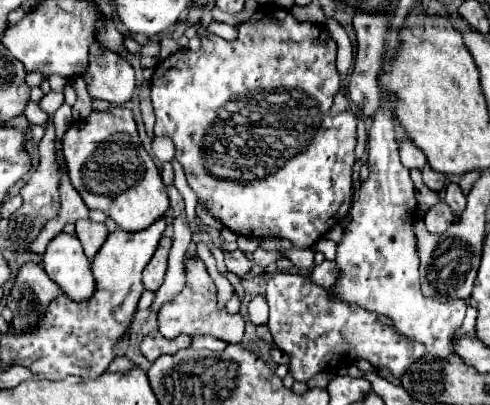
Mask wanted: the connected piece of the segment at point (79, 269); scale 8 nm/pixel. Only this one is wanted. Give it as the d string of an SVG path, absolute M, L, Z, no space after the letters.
M60 232L52 238L44 252L46 274L62 288L64 294L74 300L84 300L94 294L94 276L90 272L90 262L84 256L82 244L76 236Z

